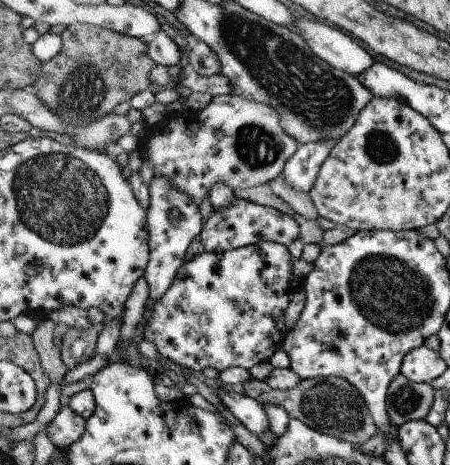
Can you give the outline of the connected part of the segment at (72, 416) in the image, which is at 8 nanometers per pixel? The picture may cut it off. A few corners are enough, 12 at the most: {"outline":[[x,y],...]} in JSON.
{"outline":[[69,404],[47,431],[68,449],[86,434],[88,421]]}

